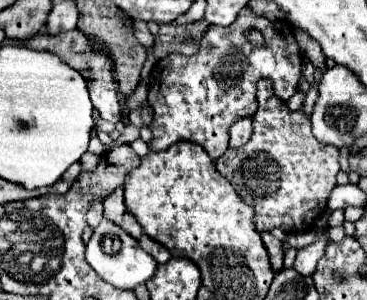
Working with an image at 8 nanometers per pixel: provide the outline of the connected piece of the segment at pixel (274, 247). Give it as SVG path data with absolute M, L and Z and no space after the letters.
M262 233L262 239L264 239L264 245L268 249L268 255L270 255L270 263L272 263L272 269L278 273L282 269L282 257L284 257L284 243L276 237L272 237L270 233Z

